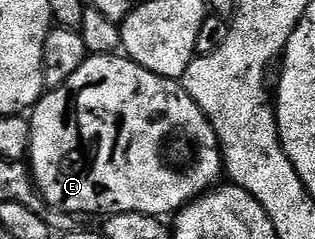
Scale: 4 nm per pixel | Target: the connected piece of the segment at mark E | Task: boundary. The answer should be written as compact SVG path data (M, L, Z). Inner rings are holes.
M89 55L79 67L79 71L75 71L75 75L69 77L64 87L46 92L42 96L31 113L27 164L33 175L33 184L36 185L38 193L41 194L50 210L70 215L78 215L77 213L105 213L104 215L146 213L149 217L164 218L165 213L176 214L189 202L196 201L198 197L210 192L222 180L220 177L223 177L223 158L221 144L215 135L215 127L186 93L183 91L177 92L178 94L169 93L165 85L168 85L166 78L139 67L124 55Z

